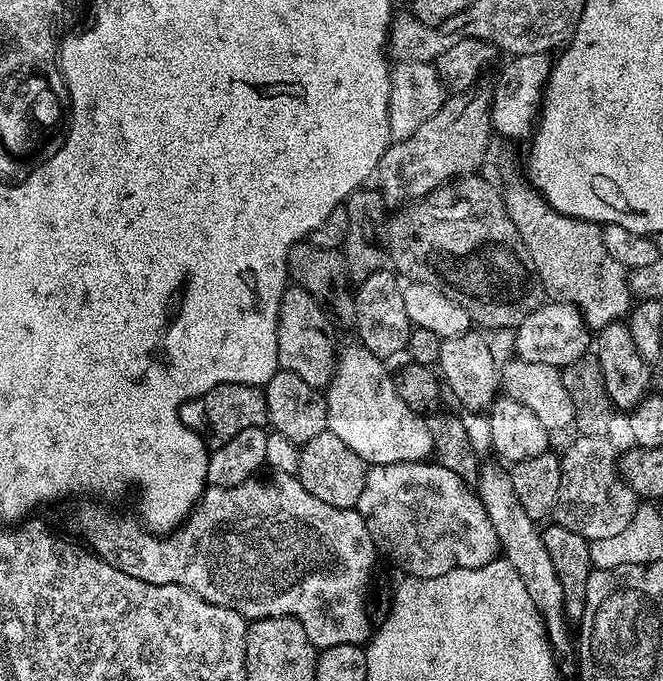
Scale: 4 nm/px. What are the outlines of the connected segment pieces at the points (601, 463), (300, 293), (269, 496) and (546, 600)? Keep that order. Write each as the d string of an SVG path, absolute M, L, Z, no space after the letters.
M577 435L561 453L560 465L562 466L562 481L559 483L558 502L552 518L558 523L576 534L582 534L590 542L598 538L610 538L619 531L626 530L631 518L637 512L640 500L636 492L630 489L621 476L619 476L619 453L616 452L609 437L581 436Z
M289 283L282 294L278 318L278 362L281 369L293 371L317 390L327 389L336 370L338 343L332 333L333 321L324 307L305 288Z
M276 474L273 476L273 480L253 478L229 488L205 487L199 504L189 512L187 520L179 528L167 534L157 535L155 532L149 532L139 519L132 517L131 520L128 516L119 516L116 512L95 508L92 504L84 504L77 510L76 524L80 527L81 534L89 540L87 543L90 545L91 551L101 556L106 562L110 562L110 566L122 570L122 574L130 574L130 578L142 578L142 582L150 582L158 586L170 586L171 584L182 586L186 590L198 594L206 602L233 608L249 622L275 616L294 616L298 622L302 622L302 630L306 630L306 638L310 638L310 642L318 650L343 644L363 645L370 636L368 608L364 605L364 599L368 596L368 583L372 580L372 567L376 564L378 549L376 543L370 538L370 530L366 530L366 522L362 518L362 514L355 508L326 506L326 502L314 498L314 494L310 494L310 490L306 490L306 486L302 486L302 482L295 475Z
M499 463L488 464L479 469L478 479L474 488L478 493L482 506L490 518L490 526L494 526L494 534L500 543L500 552L503 559L518 570L518 578L526 585L534 606L538 606L538 614L544 623L544 629L548 635L548 645L557 657L573 655L574 652L574 628L564 613L564 595L562 594L562 582L558 582L558 574L554 574L554 562L550 562L550 554L546 554L544 537L537 521L526 514L522 502L518 502L518 494L514 494L514 482L507 471L499 468Z

